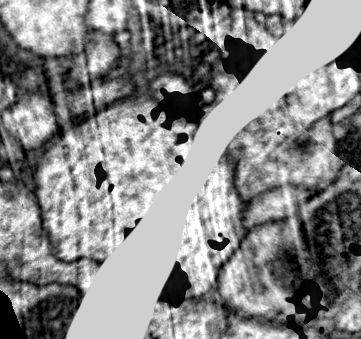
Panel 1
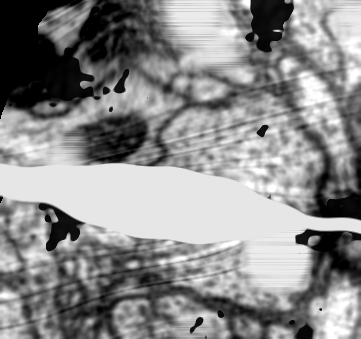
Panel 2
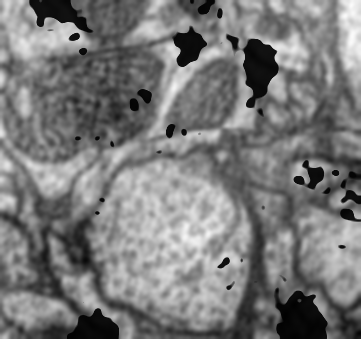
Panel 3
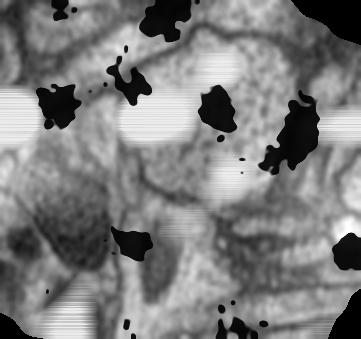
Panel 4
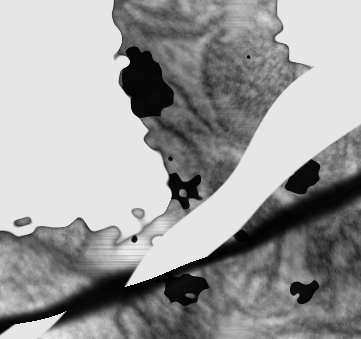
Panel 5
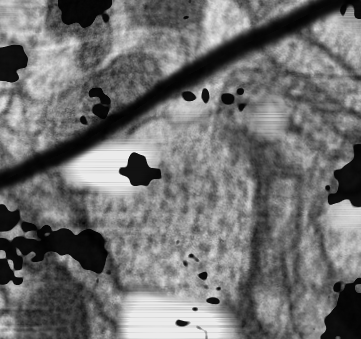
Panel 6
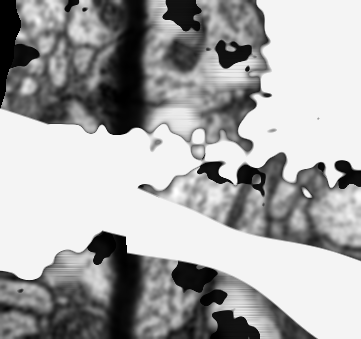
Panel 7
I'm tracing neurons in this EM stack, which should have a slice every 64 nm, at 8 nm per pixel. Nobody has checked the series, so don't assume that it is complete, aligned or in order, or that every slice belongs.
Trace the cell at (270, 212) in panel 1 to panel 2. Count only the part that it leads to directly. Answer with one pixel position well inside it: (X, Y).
(212, 88)

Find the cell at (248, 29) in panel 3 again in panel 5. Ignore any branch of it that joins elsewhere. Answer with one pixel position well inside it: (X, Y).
(301, 254)

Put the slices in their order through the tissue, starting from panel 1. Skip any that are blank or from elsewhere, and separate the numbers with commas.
1, 7, 4, 6, 2, 5, 3

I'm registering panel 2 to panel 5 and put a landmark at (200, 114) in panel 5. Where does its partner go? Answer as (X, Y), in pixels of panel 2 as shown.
(199, 71)

